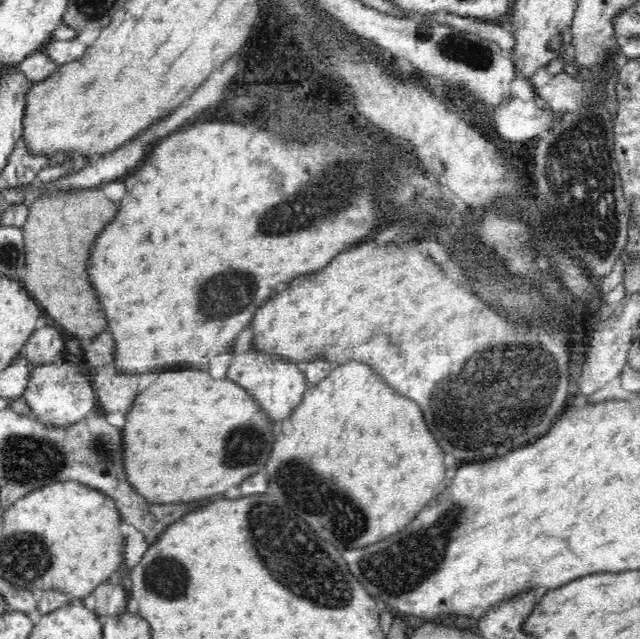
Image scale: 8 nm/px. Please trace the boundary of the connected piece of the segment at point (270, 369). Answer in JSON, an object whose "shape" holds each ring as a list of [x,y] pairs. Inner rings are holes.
{"shape":[[[252,345],[247,352],[231,356],[227,377],[235,383],[243,385],[261,403],[261,407],[271,415],[272,420],[280,423],[302,401],[309,385],[323,380],[323,377],[326,377],[334,367],[335,364],[328,362],[325,358],[316,358],[313,362],[302,365],[289,363],[286,358],[277,354],[265,354]]]}

